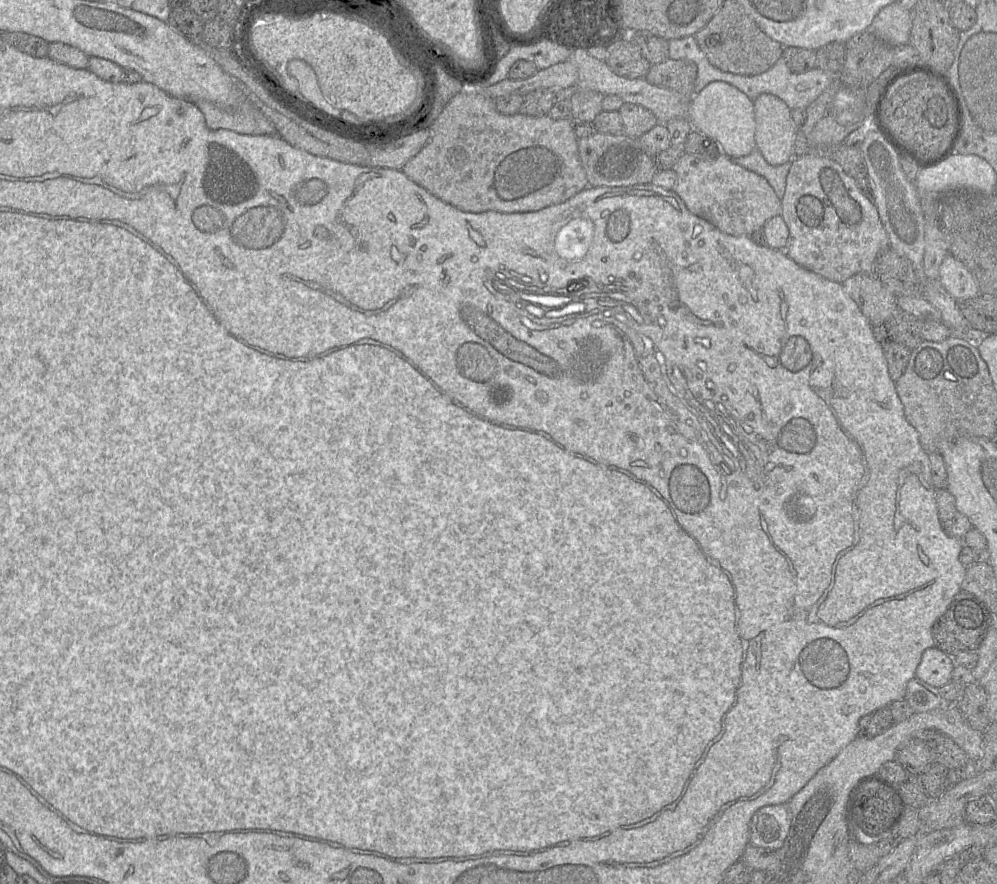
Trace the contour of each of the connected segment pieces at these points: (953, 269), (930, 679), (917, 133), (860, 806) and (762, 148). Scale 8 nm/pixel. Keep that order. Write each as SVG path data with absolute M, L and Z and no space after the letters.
M948 254L941 262L938 280L956 301L964 301L981 294L971 272L952 254Z
M931 647L923 652L916 669L916 677L935 688L940 688L952 681L954 667L952 656Z
M923 73L900 78L881 106L882 119L892 134L922 159L939 155L952 142L958 124L958 110L949 88Z
M865 779L857 786L863 787L863 795L852 795L851 792L846 810L850 839L859 844L876 843L898 824L904 803L894 789L880 781Z
M761 94L754 100L756 149L772 166L795 157L798 128L787 104L773 94Z

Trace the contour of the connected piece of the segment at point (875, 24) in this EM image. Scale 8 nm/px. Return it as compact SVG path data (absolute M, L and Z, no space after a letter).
M895 2L878 12L867 31L891 46L901 46L909 43L911 26L911 10Z

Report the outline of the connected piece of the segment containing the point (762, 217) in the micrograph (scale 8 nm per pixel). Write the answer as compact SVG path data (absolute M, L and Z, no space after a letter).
M681 151L679 160L673 170L677 173L677 183L673 191L683 200L687 209L726 234L749 236L753 232L763 229L769 219L782 213L781 200L767 180L738 165L724 153L716 158L706 158L705 156L697 156Z

